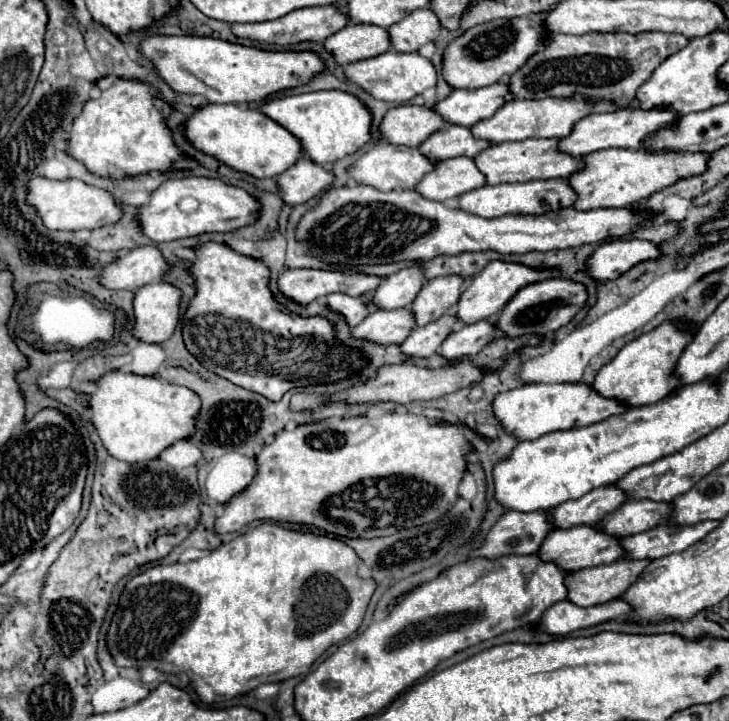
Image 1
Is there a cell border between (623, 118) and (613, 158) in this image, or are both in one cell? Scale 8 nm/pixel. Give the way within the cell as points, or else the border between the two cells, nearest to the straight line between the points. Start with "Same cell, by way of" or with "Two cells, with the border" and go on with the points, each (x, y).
Two cells, with the border (581, 158), (581, 156), (588, 153), (603, 151), (604, 149), (618, 148), (631, 149), (632, 151), (641, 149)

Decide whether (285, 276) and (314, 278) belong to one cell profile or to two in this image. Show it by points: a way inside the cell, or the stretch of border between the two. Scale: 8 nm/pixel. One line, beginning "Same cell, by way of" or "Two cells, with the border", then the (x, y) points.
Same cell, by way of (308, 273)

